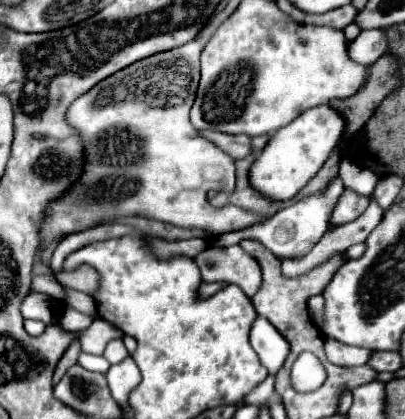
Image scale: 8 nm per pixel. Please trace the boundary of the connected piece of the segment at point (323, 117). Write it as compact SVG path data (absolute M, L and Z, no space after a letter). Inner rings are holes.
M329 104L315 106L297 116L291 124L277 130L265 150L251 166L251 182L255 190L277 200L291 200L325 164L345 134L345 118Z

